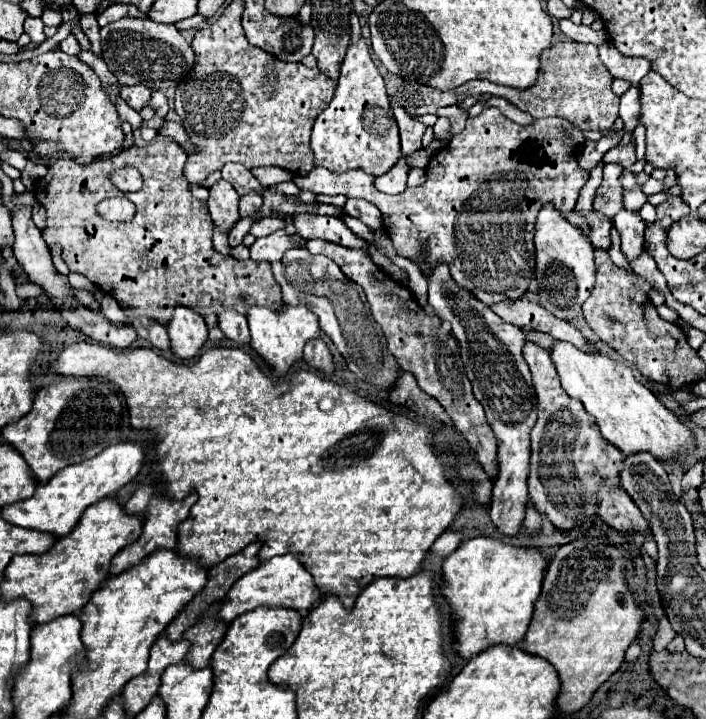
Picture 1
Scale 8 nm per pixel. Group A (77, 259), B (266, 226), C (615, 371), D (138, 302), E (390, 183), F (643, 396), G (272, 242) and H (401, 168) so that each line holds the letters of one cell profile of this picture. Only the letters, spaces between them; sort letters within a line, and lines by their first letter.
A D
B
C F
E H
G

